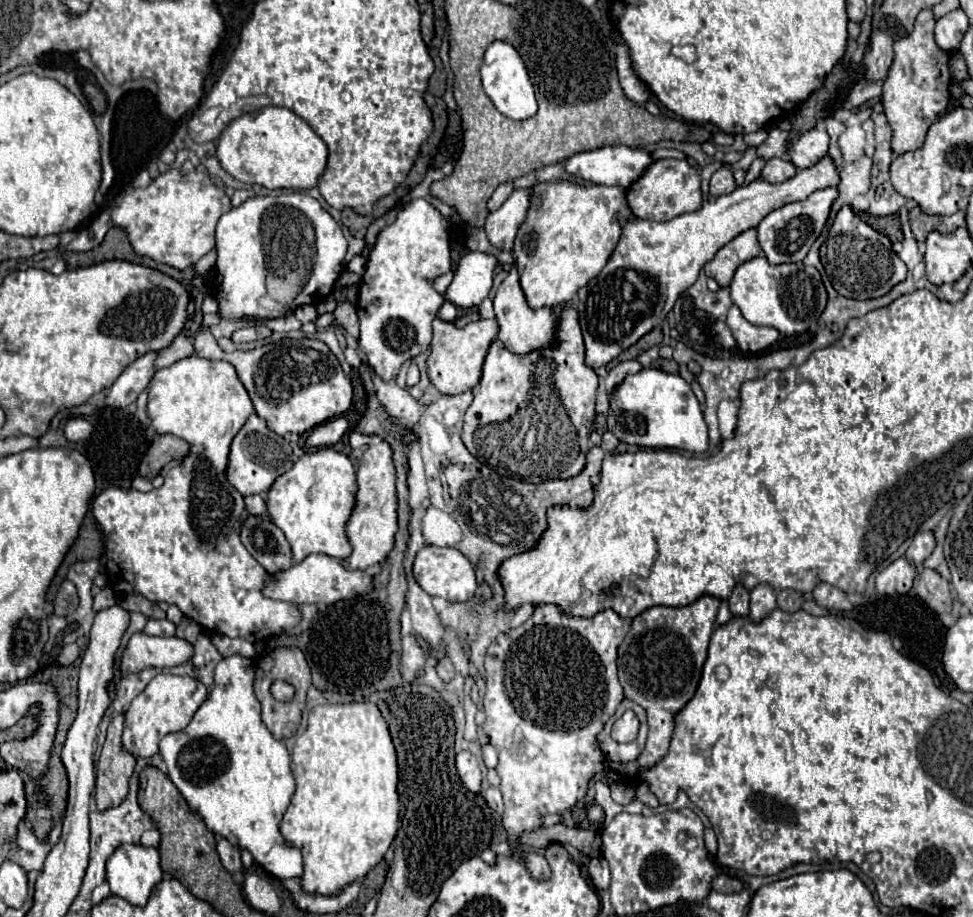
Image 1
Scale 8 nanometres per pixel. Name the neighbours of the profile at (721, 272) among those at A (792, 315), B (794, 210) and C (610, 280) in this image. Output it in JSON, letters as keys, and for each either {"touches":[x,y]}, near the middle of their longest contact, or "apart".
{"A":{"touches":[740,265]},"B":{"touches":[758,241]},"C":{"touches":[726,244]}}

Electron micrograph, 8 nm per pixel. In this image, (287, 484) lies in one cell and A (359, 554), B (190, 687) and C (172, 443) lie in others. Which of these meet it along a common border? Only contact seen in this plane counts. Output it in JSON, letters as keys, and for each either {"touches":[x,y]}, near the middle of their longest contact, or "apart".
{"A":{"touches":[351,514]},"B":"apart","C":"apart"}

